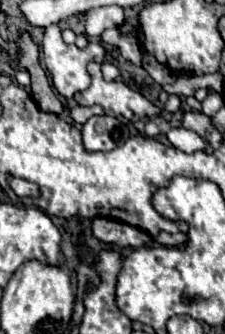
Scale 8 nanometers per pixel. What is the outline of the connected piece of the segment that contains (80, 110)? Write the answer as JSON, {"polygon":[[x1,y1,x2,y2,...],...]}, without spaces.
{"polygon":[[74,106,74,108,70,110,70,116,72,116,72,120,74,120,76,124,84,124,84,122,86,122,90,116,94,116,94,114,104,114,104,112,102,112,100,106,90,106,90,108]]}

